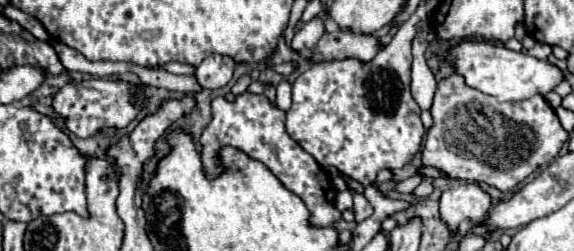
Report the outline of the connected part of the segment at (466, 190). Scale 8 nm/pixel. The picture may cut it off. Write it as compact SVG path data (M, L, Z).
M458 183L440 197L440 219L448 231L458 231L458 223L466 219L482 219L492 205L492 197L476 183Z

